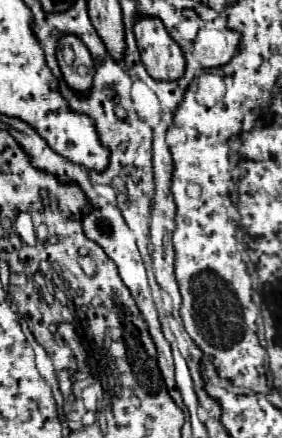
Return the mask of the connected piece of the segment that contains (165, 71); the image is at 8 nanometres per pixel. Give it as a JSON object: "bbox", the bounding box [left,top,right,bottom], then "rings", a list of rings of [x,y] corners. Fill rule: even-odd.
{"bbox":[134,18,186,80],"rings":[[[142,18],[142,20],[138,20],[136,26],[134,26],[134,32],[136,32],[136,42],[138,42],[138,48],[140,48],[142,62],[144,62],[146,70],[148,70],[148,74],[154,80],[178,80],[178,78],[182,78],[182,74],[186,70],[184,52],[170,38],[170,34],[166,32],[164,24],[158,18]]]}

